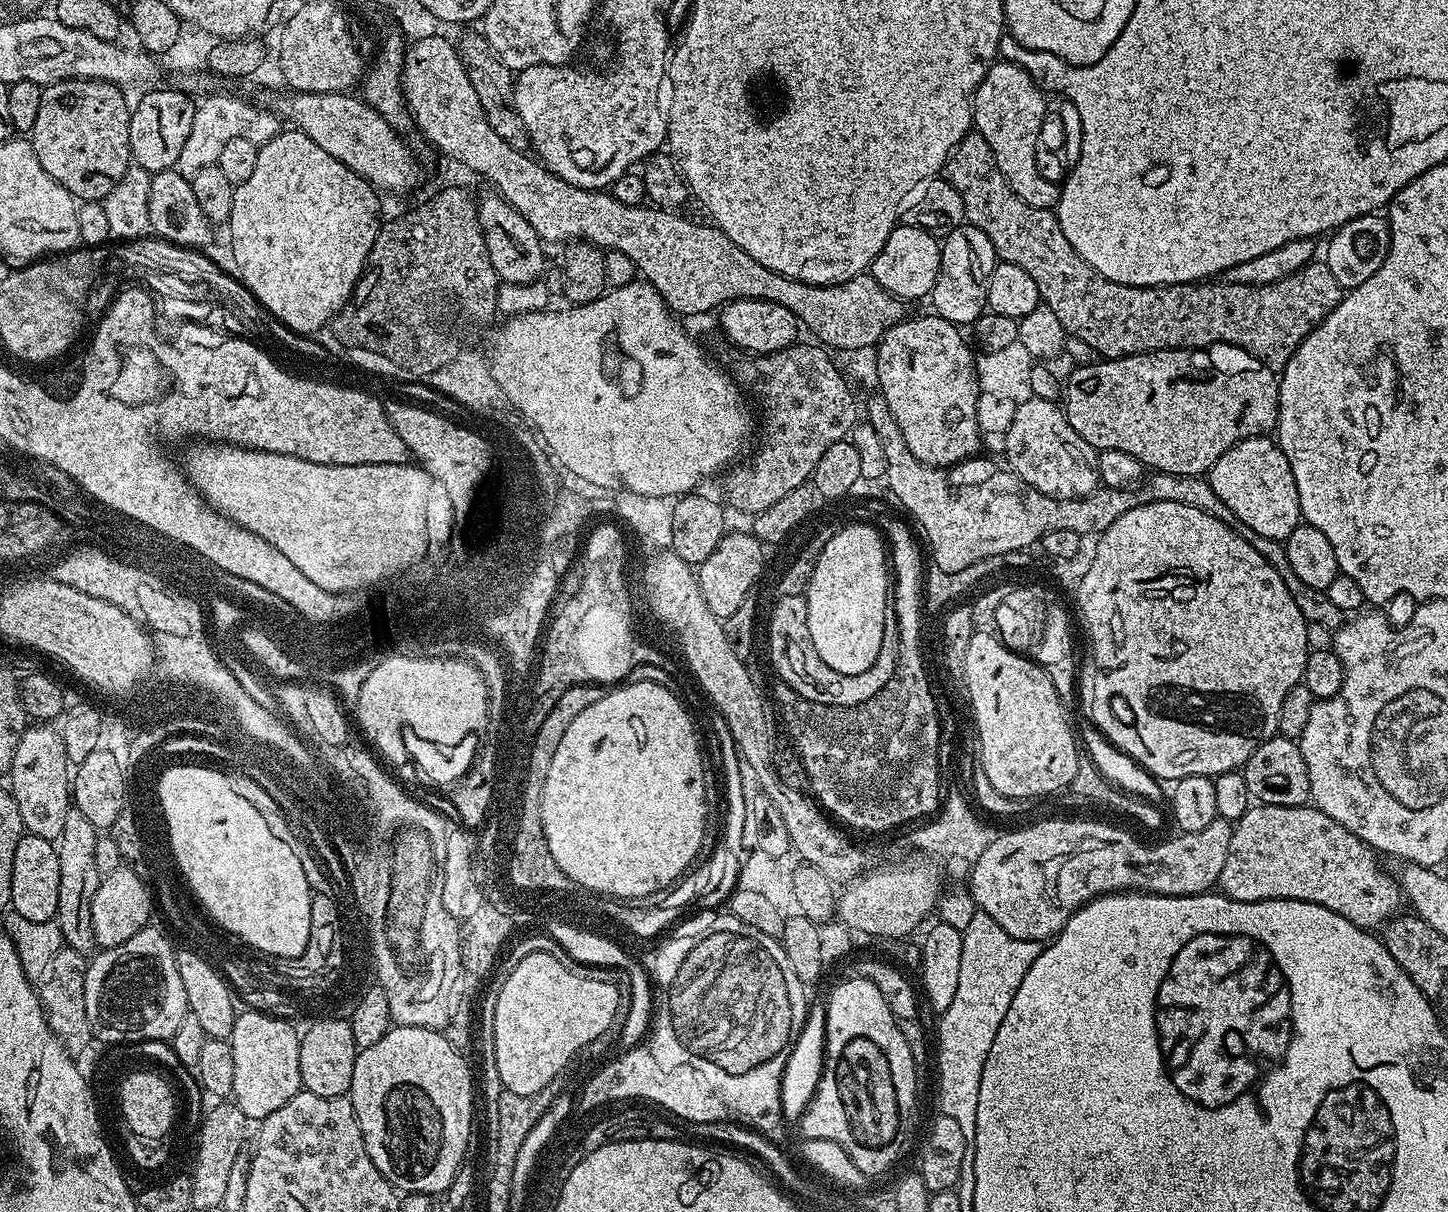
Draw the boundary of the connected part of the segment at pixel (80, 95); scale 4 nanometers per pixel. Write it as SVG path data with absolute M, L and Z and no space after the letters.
M63 80L57 84L49 84L44 88L42 94L42 106L38 106L38 119L34 122L30 133L30 143L34 154L38 158L38 162L42 162L42 170L46 170L46 174L50 174L50 178L54 178L62 185L70 195L76 197L80 202L103 202L106 194L110 194L110 190L114 190L114 186L118 186L118 182L122 178L122 174L126 174L129 164L132 163L132 151L128 149L130 142L130 100L123 96L121 89L114 84L107 84L104 80Z

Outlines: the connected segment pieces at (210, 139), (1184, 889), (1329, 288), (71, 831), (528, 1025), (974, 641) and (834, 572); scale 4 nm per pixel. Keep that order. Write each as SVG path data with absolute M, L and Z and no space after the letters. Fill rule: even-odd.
M208 94L197 103L194 114L194 126L190 126L190 135L186 137L186 146L182 146L182 154L178 154L176 171L186 177L192 177L202 170L202 166L210 166L218 162L218 154L222 154L222 146L233 138L246 138L246 142L256 145L264 144L274 135L273 121L269 113L259 103L251 104L240 96L220 96Z
M1216 819L1197 832L1180 832L1161 844L1143 844L1124 828L1100 820L1040 820L1013 832L993 835L983 845L984 853L975 857L966 888L979 911L990 914L1006 934L1023 940L1051 941L1066 926L1068 917L1098 896L1113 892L1147 892L1153 896L1196 896L1217 887L1226 854L1230 850L1233 825ZM1087 858L1094 858L1094 876L1086 873Z
M973 130L962 138L960 145L944 163L942 176L950 186L954 186L954 190L958 190L958 194L962 194L967 223L973 224L986 234L986 238L990 238L997 257L1003 263L1022 266L1022 270L1026 270L1030 278L1034 278L1041 301L1054 312L1067 335L1082 339L1104 358L1157 352L1163 348L1208 350L1211 344L1233 344L1236 348L1245 348L1256 359L1253 361L1259 362L1263 367L1280 370L1294 354L1296 347L1324 321L1326 314L1330 314L1334 306L1338 306L1346 291L1338 278L1330 274L1327 263L1324 262L1306 264L1302 270L1264 286L1197 282L1139 288L1110 282L1110 278L1095 272L1074 250L1074 246L1066 242L1066 234L1062 234L1053 209L1026 206L1026 202L1022 202L1022 198L1018 198L1014 190L1010 190L1006 178L994 162L990 146L986 146L986 138L982 138L980 132Z
M69 807L66 814L66 826L54 842L58 854L58 910L54 923L60 928L60 939L75 952L88 954L97 947L92 921L92 899L102 879L98 866L94 862L94 846L98 835L97 828L82 814L82 810Z
M532 953L522 962L518 962L502 983L497 1004L494 1006L494 1055L496 1056L498 1078L503 1084L503 1091L514 1094L538 1094L538 1090L542 1090L542 1086L546 1086L551 1080L557 1079L561 1075L560 1071L568 1063L573 1063L577 1059L576 1048L580 1048L580 1044L592 1040L592 1036L596 1036L596 1032L600 1032L600 1028L604 1028L604 1024L608 1024L608 1020L612 1020L612 1008L616 1008L616 992L612 992L612 988L608 988L608 984L595 984L591 978L578 978L575 974L569 974L555 958L550 958L550 954Z
M976 630L970 638L969 645L966 651L965 660L965 685L968 687L968 698L972 707L972 715L975 717L977 733L980 736L978 745L978 762L986 770L987 777L990 778L991 785L999 794L1009 796L1012 799L1020 799L1031 801L1032 796L1048 796L1051 792L1064 792L1072 780L1073 774L1078 770L1079 751L1072 750L1072 728L1069 725L1068 718L1061 718L1062 713L1066 708L1056 708L1054 706L1054 697L1052 697L1051 686L1044 681L1044 676L1039 676L1036 672L1036 662L1026 662L1025 657L1014 654L1004 645L1003 640L999 635L993 634L988 630Z
M863 526L858 530L840 532L822 554L820 569L814 574L808 606L810 638L814 642L814 650L818 650L818 658L822 658L822 662L826 662L832 670L838 670L838 674L858 674L862 670L870 670L870 666L874 666L874 658L878 658L876 644L884 641L884 612L890 601L886 594L890 557L887 551L880 552L880 544L882 546L882 535L877 527L872 532L867 532Z

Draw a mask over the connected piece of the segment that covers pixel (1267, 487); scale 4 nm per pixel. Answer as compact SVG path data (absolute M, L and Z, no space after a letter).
M1255 436L1238 442L1226 450L1218 462L1214 462L1214 466L1206 473L1206 478L1214 494L1218 494L1218 498L1230 506L1233 517L1246 522L1246 526L1262 534L1262 538L1283 542L1302 523L1298 486L1294 486L1290 462L1286 462L1286 454L1282 454L1275 439Z

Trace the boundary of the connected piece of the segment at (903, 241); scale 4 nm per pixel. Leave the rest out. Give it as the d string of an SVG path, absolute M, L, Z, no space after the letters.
M906 223L897 224L896 228L886 238L886 246L878 250L872 259L870 274L892 296L899 300L911 302L931 297L935 280L939 276L941 241L932 233L915 228Z

